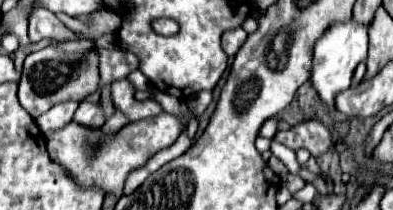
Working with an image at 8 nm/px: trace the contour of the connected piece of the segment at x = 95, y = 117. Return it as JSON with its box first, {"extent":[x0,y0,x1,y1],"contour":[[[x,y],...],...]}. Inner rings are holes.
{"extent":[74,101,104,129],"contour":[[[82,101],[78,111],[74,113],[74,123],[84,125],[88,129],[100,129],[104,125],[104,115],[100,111],[100,103],[86,103]]]}

